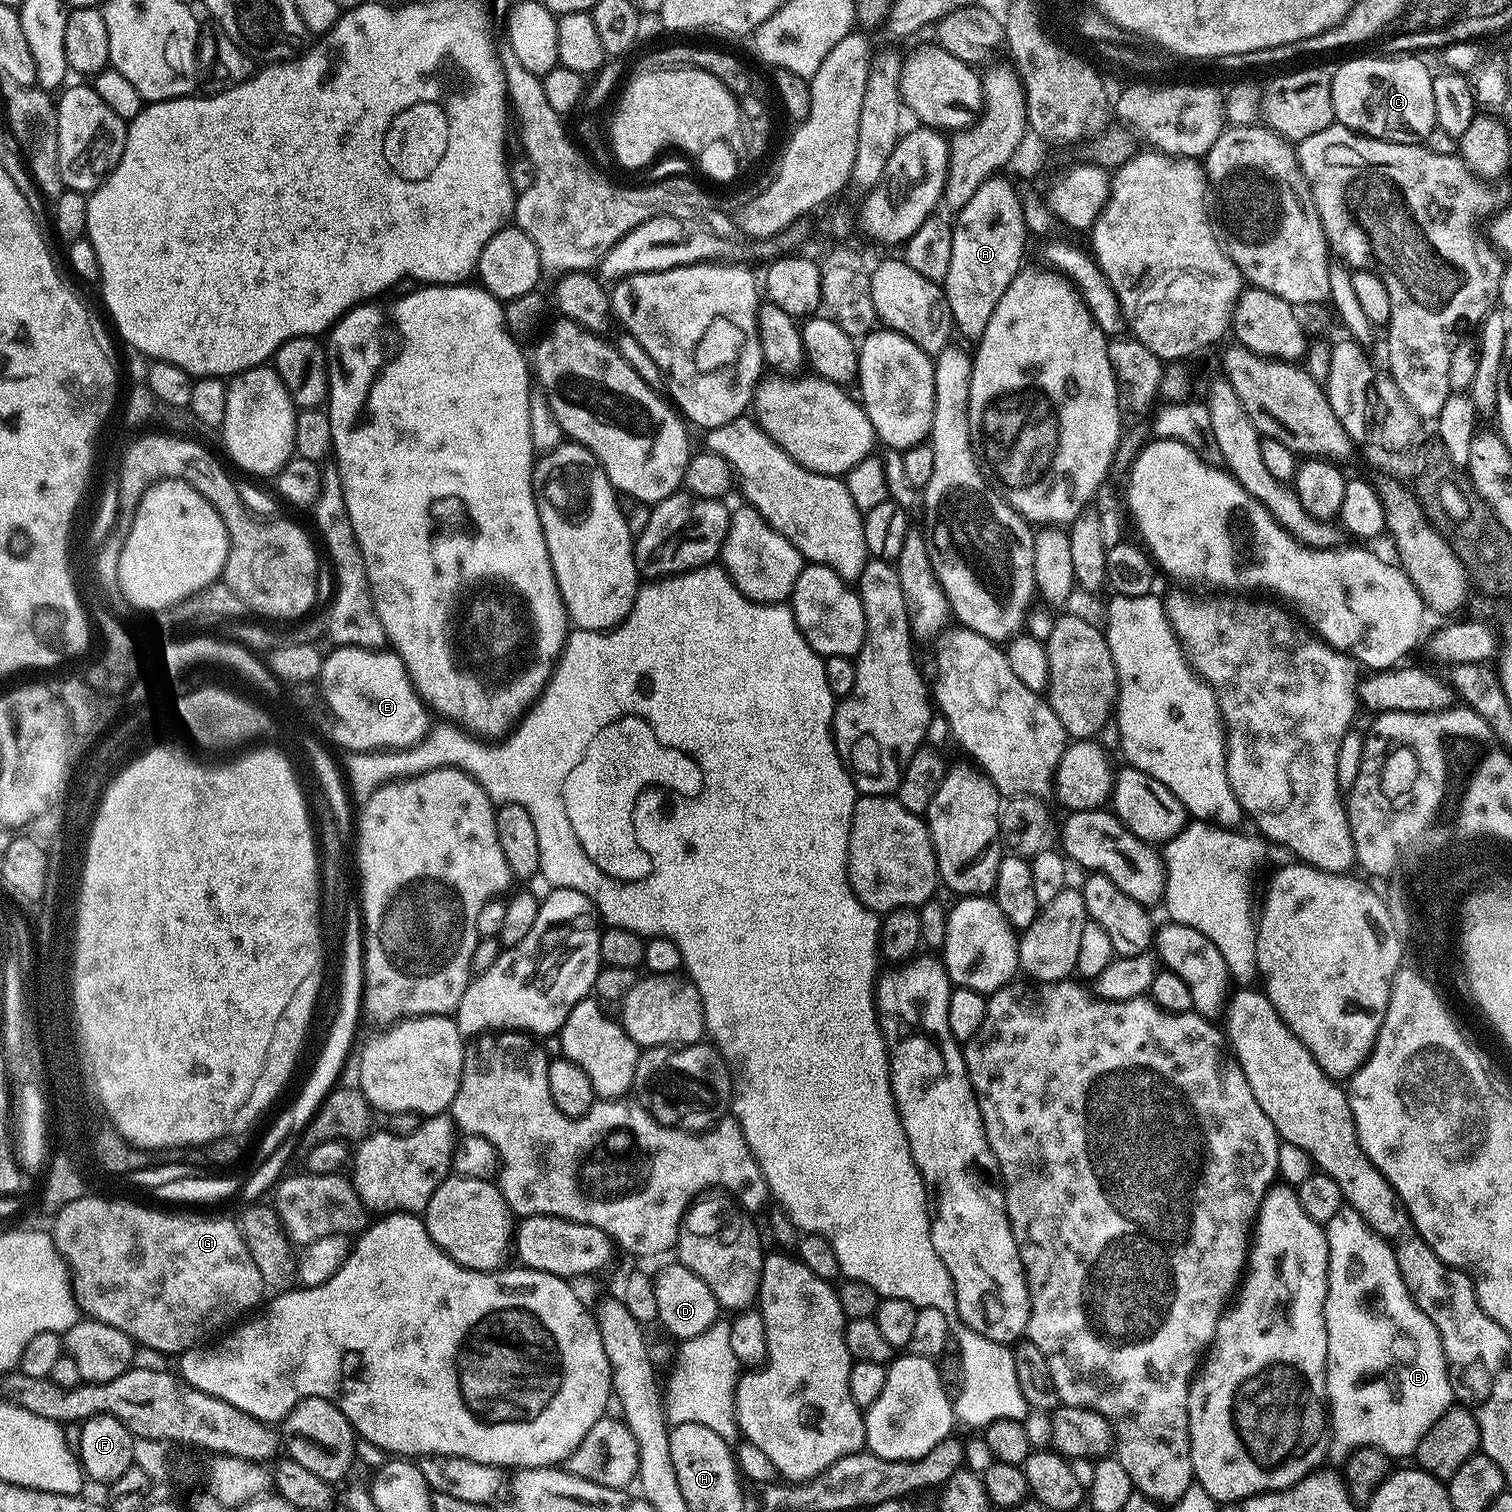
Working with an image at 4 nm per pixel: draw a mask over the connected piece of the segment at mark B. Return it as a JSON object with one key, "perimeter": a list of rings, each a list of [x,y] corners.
{"perimeter":[[[1342,1207],[1334,1218],[1326,1225],[1328,1233],[1328,1289],[1326,1290],[1326,1306],[1324,1307],[1324,1317],[1326,1318],[1326,1334],[1328,1335],[1328,1373],[1326,1374],[1326,1390],[1328,1391],[1328,1410],[1330,1413],[1330,1423],[1332,1426],[1332,1448],[1347,1454],[1354,1448],[1377,1448],[1382,1450],[1389,1458],[1396,1456],[1411,1457],[1416,1451],[1418,1442],[1446,1414],[1448,1408],[1453,1407],[1454,1397],[1450,1378],[1448,1377],[1448,1360],[1444,1356],[1444,1347],[1440,1331],[1426,1318],[1426,1314],[1412,1300],[1408,1293],[1406,1282],[1398,1268],[1396,1261],[1395,1247],[1385,1240],[1380,1233],[1375,1232],[1360,1215],[1350,1207]]]}

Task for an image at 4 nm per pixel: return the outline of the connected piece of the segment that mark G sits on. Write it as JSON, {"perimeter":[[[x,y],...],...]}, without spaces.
{"perimeter":[[[93,1194],[78,1198],[77,1201],[72,1201],[59,1208],[54,1216],[56,1221],[53,1222],[52,1228],[50,1227],[52,1241],[56,1243],[60,1256],[68,1264],[68,1275],[72,1280],[72,1293],[81,1313],[87,1319],[97,1320],[107,1326],[114,1326],[115,1329],[128,1335],[141,1348],[149,1348],[165,1354],[189,1352],[190,1349],[211,1341],[217,1334],[223,1333],[229,1326],[235,1325],[241,1318],[247,1317],[253,1311],[251,1308],[260,1299],[263,1301],[266,1296],[262,1274],[258,1274],[258,1266],[254,1266],[254,1258],[251,1257],[250,1250],[247,1249],[240,1225],[235,1219],[227,1220],[224,1216],[203,1216],[200,1213],[203,1211],[200,1210],[172,1211],[176,1212],[163,1212],[160,1208],[147,1208],[144,1204],[131,1204],[128,1200],[107,1200],[104,1194]]]}

